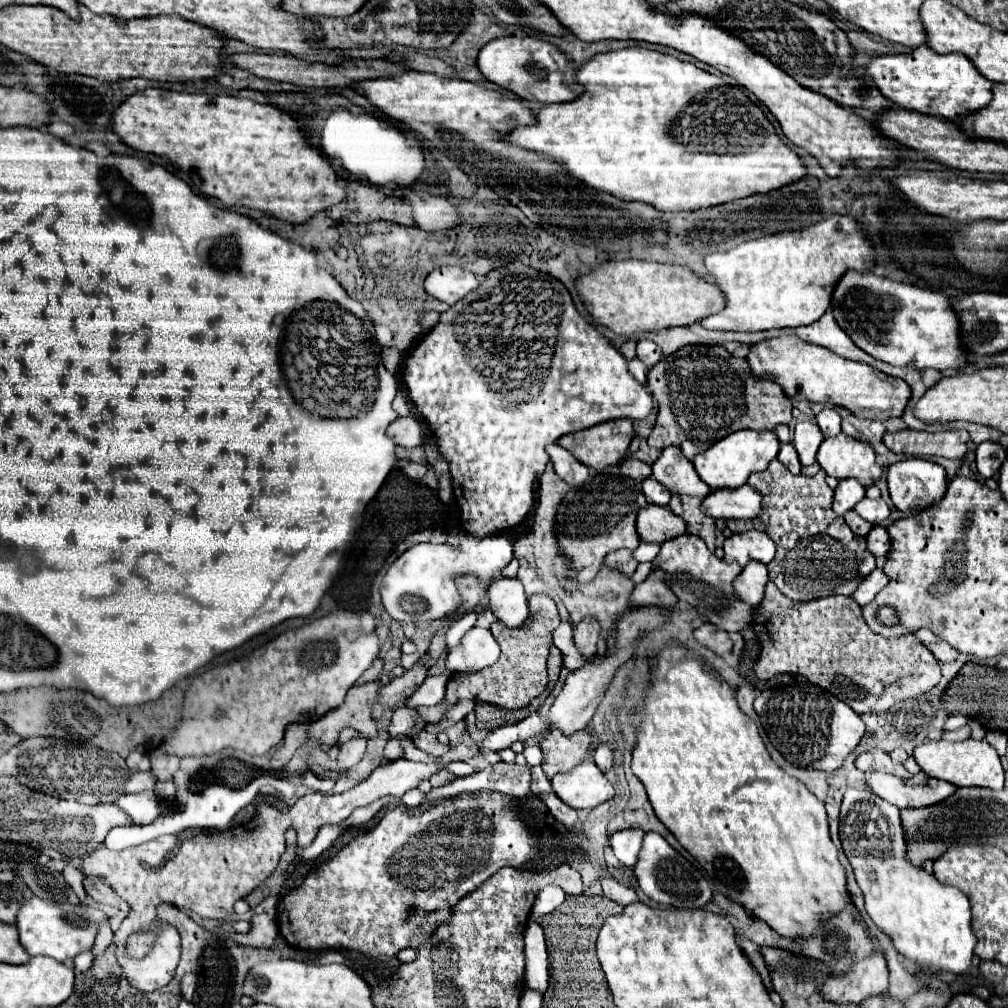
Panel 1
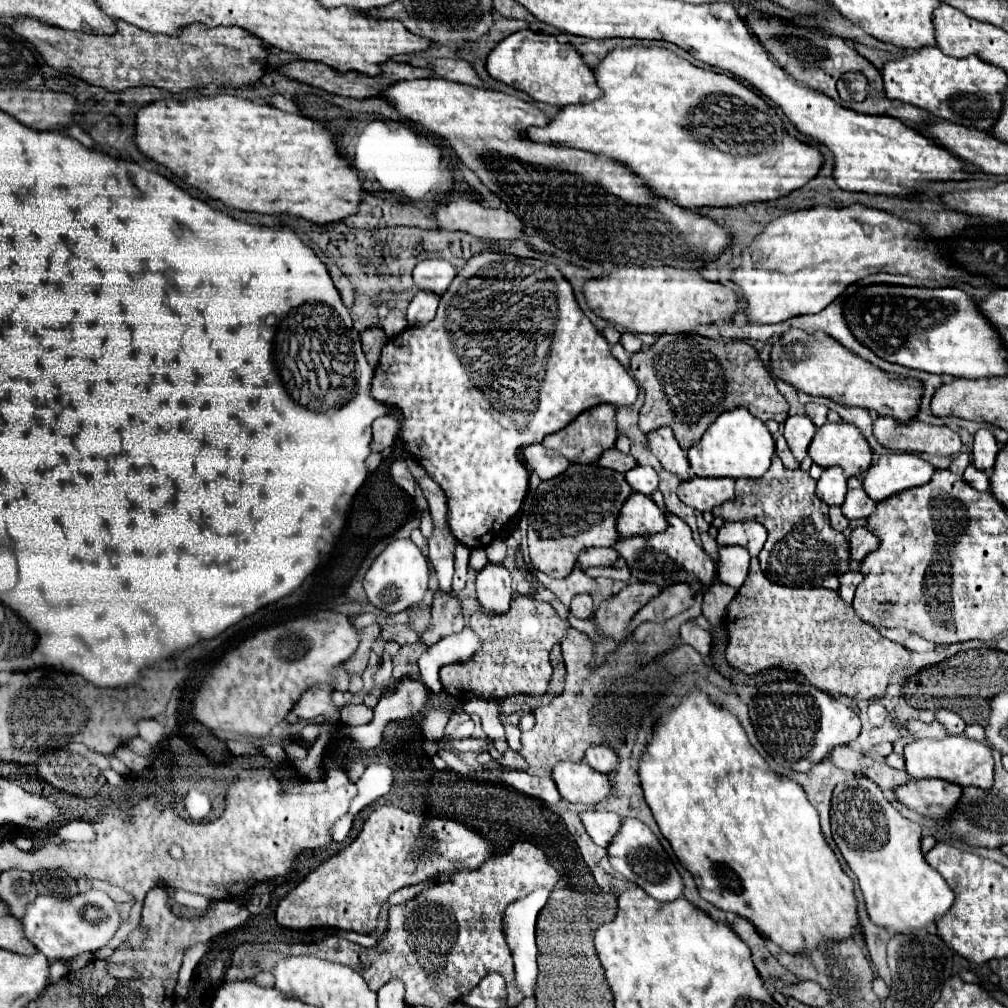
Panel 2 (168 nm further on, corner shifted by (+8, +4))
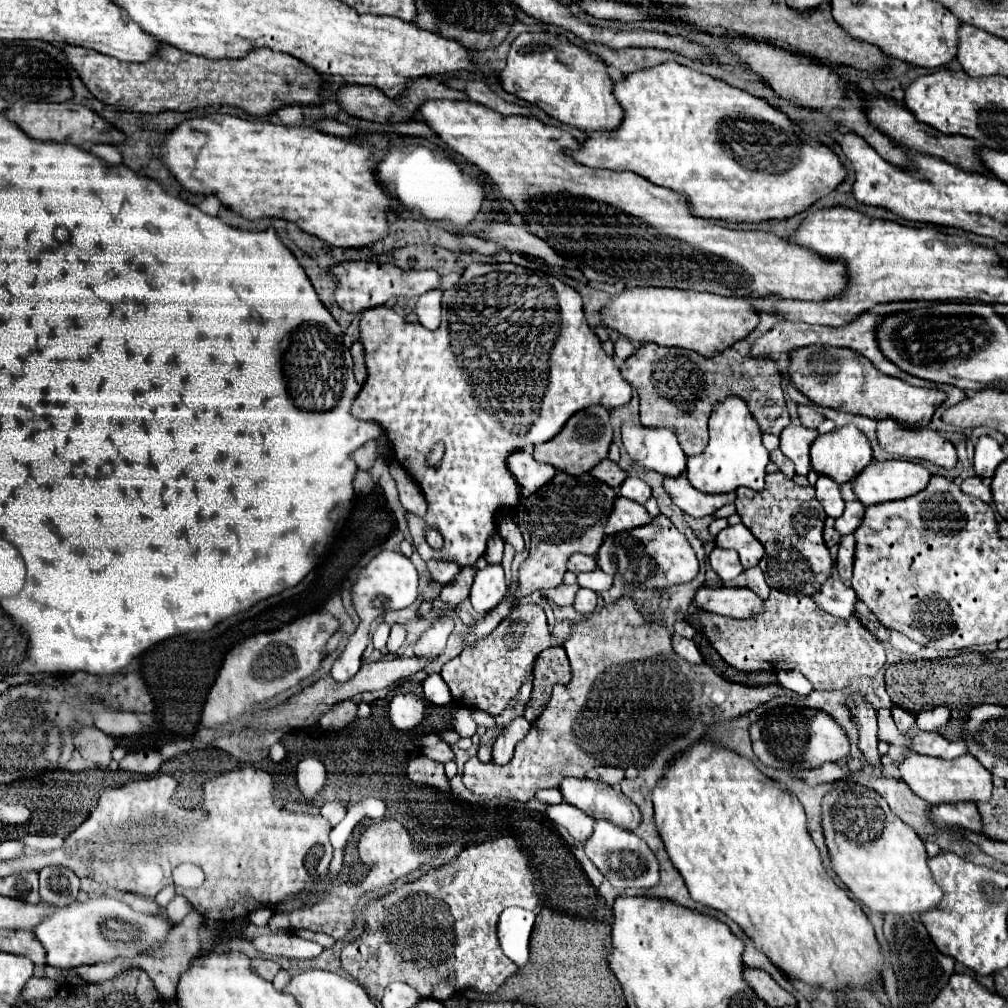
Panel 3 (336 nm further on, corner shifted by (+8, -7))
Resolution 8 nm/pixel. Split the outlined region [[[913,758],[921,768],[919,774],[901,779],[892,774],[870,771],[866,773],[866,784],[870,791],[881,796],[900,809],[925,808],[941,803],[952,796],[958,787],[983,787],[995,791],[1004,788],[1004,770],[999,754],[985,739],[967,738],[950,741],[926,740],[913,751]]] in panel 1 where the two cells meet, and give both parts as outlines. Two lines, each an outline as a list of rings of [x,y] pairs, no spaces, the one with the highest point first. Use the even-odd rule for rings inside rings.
[[[985,739],[950,741],[926,740],[913,751],[913,758],[926,776],[951,782],[958,787],[983,787],[995,791],[1004,788],[1004,770],[999,754]]]
[[[870,771],[866,773],[866,782],[870,791],[900,809],[933,806],[949,798],[958,790],[955,784],[926,776],[923,771],[911,775],[909,779]]]

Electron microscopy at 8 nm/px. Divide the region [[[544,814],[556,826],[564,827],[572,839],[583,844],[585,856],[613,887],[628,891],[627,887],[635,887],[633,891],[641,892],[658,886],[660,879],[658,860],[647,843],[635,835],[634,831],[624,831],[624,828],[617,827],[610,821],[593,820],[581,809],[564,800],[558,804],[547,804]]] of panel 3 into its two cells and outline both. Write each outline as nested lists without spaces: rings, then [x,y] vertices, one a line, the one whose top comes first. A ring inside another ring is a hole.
[[[563,800],[558,804],[547,804],[544,814],[556,826],[564,827],[571,838],[584,844],[592,835],[594,820],[581,809]]]
[[[594,820],[594,830],[583,844],[583,849],[585,856],[604,875],[604,879],[617,889],[629,891],[627,887],[635,887],[633,891],[641,892],[659,884],[658,860],[647,843],[635,835],[634,831],[624,831],[624,828],[617,827],[610,821]]]

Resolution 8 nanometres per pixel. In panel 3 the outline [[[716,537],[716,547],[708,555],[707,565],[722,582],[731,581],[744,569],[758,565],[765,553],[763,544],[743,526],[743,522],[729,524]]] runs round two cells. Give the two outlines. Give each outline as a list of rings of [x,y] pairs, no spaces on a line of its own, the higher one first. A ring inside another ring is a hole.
[[[743,522],[729,524],[716,537],[714,544],[717,547],[737,551],[744,569],[758,565],[765,553],[763,544],[743,526]]]
[[[714,547],[707,557],[707,565],[717,573],[722,582],[731,581],[744,571],[741,566],[739,554],[735,550]]]

